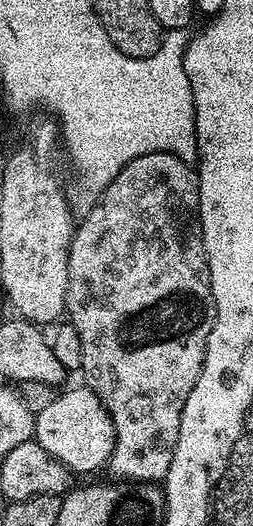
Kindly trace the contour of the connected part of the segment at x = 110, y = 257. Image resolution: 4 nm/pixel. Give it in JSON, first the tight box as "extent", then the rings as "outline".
{"extent":[64,153,216,483],"outline":[[[151,153],[126,163],[126,167],[122,167],[122,171],[114,175],[114,179],[95,201],[96,206],[85,215],[84,222],[75,226],[72,245],[68,249],[68,290],[64,304],[66,317],[74,331],[78,331],[78,339],[82,339],[80,369],[82,374],[84,373],[83,384],[92,389],[94,395],[98,395],[113,423],[116,438],[113,453],[106,464],[107,471],[112,472],[116,476],[113,478],[120,483],[160,483],[163,482],[174,459],[178,427],[182,427],[182,411],[186,407],[186,399],[190,399],[190,391],[194,391],[194,383],[198,383],[198,375],[204,366],[210,327],[214,327],[216,318],[216,304],[200,230],[200,179],[197,170],[189,162],[169,153]]]}

